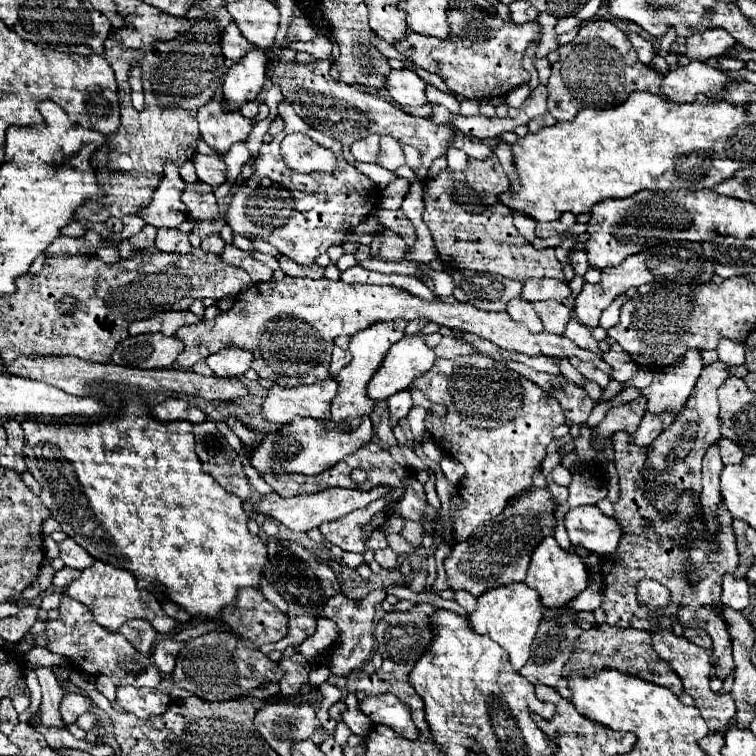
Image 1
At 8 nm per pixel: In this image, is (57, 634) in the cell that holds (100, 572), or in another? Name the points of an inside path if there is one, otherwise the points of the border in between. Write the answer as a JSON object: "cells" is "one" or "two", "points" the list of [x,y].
{"cells":"two","points":[[65,592],[74,600],[85,604],[92,613],[93,619],[104,628]]}

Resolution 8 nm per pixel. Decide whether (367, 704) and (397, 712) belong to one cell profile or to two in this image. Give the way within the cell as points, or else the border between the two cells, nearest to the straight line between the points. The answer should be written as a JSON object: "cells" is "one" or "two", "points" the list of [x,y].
{"cells":"one","points":[[383,707]]}

